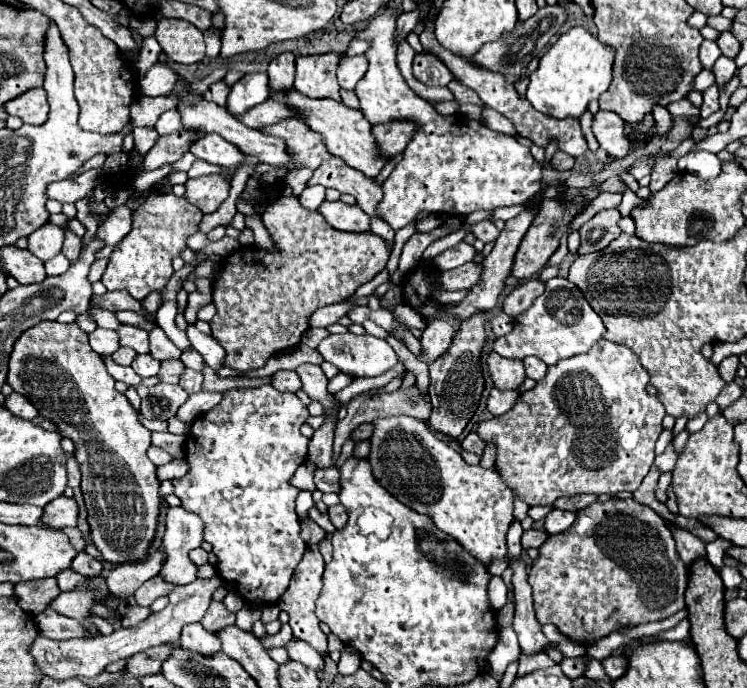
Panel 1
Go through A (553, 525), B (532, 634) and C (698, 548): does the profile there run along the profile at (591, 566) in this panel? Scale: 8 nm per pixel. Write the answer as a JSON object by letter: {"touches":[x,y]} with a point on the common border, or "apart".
{"A":{"touches":[566,529]},"B":{"touches":[532,599]},"C":{"touches":[675,544]}}

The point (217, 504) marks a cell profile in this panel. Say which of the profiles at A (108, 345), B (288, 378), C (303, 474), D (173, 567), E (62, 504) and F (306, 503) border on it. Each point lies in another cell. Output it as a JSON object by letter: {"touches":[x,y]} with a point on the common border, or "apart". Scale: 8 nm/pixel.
{"A":"apart","B":{"touches":[281,390]},"C":{"touches":[294,473]},"D":{"touches":[198,516]},"E":"apart","F":{"touches":[295,506]}}

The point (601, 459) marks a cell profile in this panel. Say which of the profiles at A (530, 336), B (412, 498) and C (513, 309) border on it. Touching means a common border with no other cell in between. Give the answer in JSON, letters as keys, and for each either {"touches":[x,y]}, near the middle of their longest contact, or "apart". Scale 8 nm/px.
{"A":{"touches":[576,354]},"B":{"touches":[503,481]},"C":"apart"}

